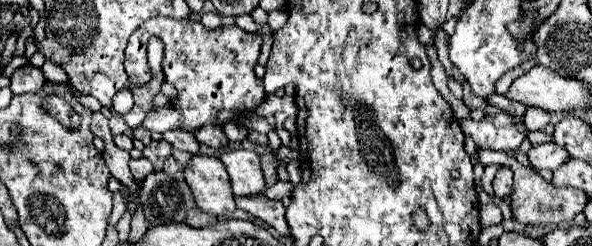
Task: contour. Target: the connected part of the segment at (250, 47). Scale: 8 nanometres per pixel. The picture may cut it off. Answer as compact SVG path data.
M159 16L143 22L143 26L131 34L125 50L127 62L143 58L143 44L147 44L151 36L159 36L165 44L163 72L167 82L177 90L171 104L181 114L181 130L195 132L205 124L219 126L221 110L247 116L263 102L263 82L253 72L263 44L261 34L251 34L237 26L207 30L201 22L191 18L177 20Z

